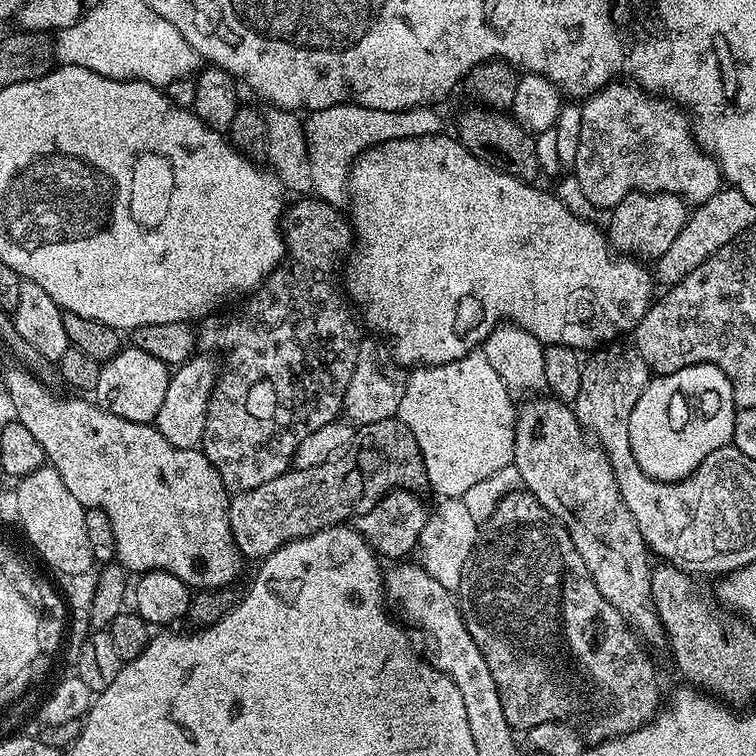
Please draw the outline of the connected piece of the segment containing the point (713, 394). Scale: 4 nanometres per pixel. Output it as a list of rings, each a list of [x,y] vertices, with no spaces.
[[[695,364],[686,366],[677,372],[665,376],[653,375],[649,379],[646,390],[634,402],[634,410],[630,410],[628,419],[628,441],[634,450],[634,458],[638,458],[638,466],[655,480],[674,482],[686,477],[714,450],[722,450],[733,443],[732,435],[736,429],[736,407],[734,406],[734,390],[730,386],[730,378],[718,370],[716,364]]]

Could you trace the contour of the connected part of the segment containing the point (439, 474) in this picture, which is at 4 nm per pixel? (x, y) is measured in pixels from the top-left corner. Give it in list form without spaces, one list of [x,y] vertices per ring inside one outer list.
[[[483,349],[468,352],[454,362],[421,365],[411,372],[401,389],[396,416],[418,442],[429,489],[432,488],[442,498],[462,498],[467,495],[466,492],[511,465],[516,433],[516,404],[512,402],[513,397],[504,391],[500,376],[495,373]]]

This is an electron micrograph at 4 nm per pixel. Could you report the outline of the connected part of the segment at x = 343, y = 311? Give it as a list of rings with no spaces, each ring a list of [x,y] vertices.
[[[296,198],[293,200],[296,201],[293,204],[291,201],[285,207],[283,216],[280,217],[280,233],[284,235],[286,249],[280,265],[259,286],[247,293],[245,300],[248,301],[237,312],[228,312],[225,316],[220,316],[221,314],[209,315],[199,325],[201,328],[198,328],[199,347],[212,354],[221,352],[224,355],[222,371],[219,373],[216,385],[212,388],[212,397],[208,403],[202,451],[205,458],[214,466],[214,470],[218,470],[224,487],[232,494],[254,490],[254,486],[262,486],[262,482],[270,482],[284,472],[289,471],[292,468],[294,450],[298,450],[298,442],[302,442],[302,438],[306,438],[306,434],[314,434],[314,430],[318,430],[318,426],[326,426],[341,415],[346,386],[350,386],[350,378],[354,374],[358,350],[362,343],[362,337],[360,337],[361,321],[358,319],[357,313],[354,311],[353,305],[350,303],[345,289],[338,279],[338,264],[336,268],[336,259],[339,258],[340,252],[342,256],[354,244],[354,233],[349,217],[341,209],[317,198]]]

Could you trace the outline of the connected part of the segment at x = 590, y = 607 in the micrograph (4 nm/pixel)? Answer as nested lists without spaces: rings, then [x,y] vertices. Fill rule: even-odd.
[[[526,490],[508,492],[496,504],[496,509],[488,516],[488,521],[479,525],[477,540],[465,562],[461,574],[461,584],[458,589],[458,603],[460,613],[464,619],[466,630],[470,630],[470,638],[482,650],[482,658],[486,658],[486,666],[490,666],[490,674],[494,674],[494,682],[498,686],[498,694],[502,698],[502,711],[506,714],[506,722],[514,730],[527,730],[534,726],[542,726],[542,722],[575,722],[582,729],[582,735],[589,745],[600,744],[604,740],[611,740],[614,736],[621,736],[647,724],[662,707],[660,688],[655,684],[656,672],[643,652],[641,641],[635,632],[628,627],[627,620],[598,594],[598,586],[594,586],[594,578],[586,570],[586,562],[582,562],[582,554],[574,546],[570,534],[559,520],[555,520]]]

